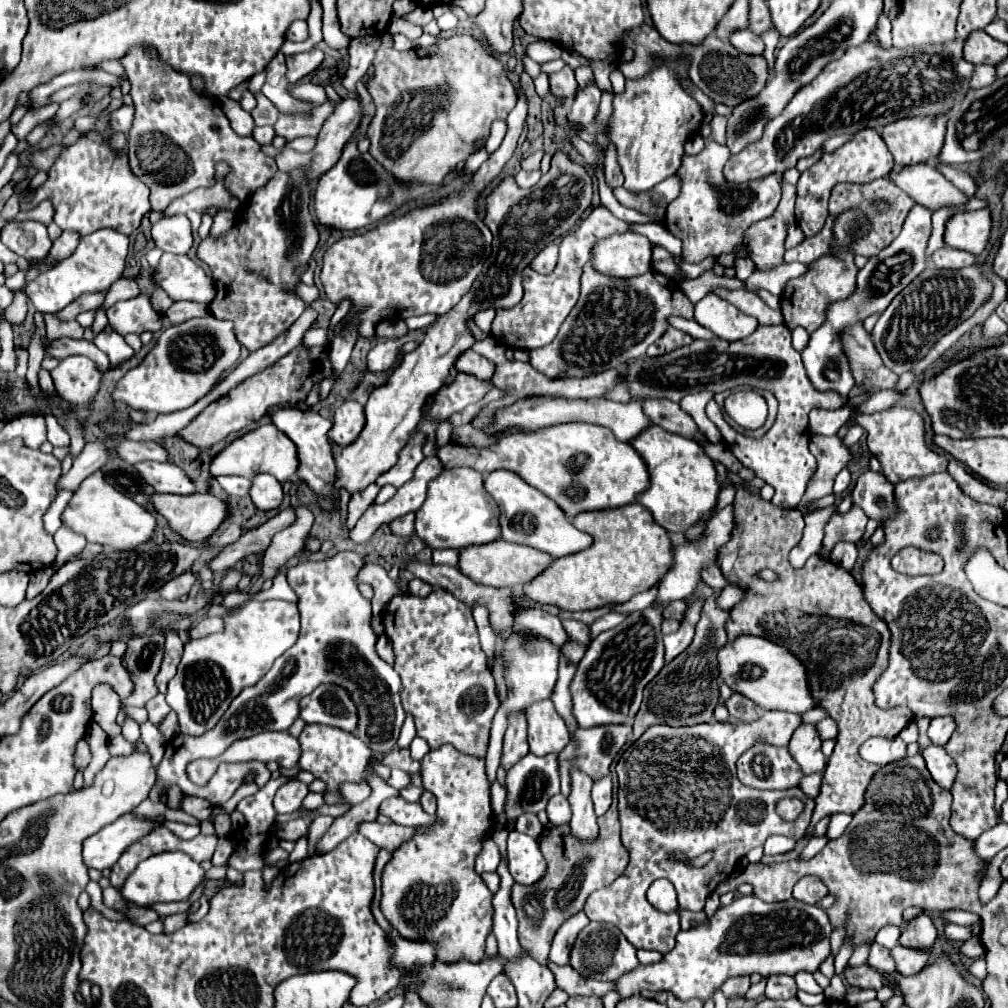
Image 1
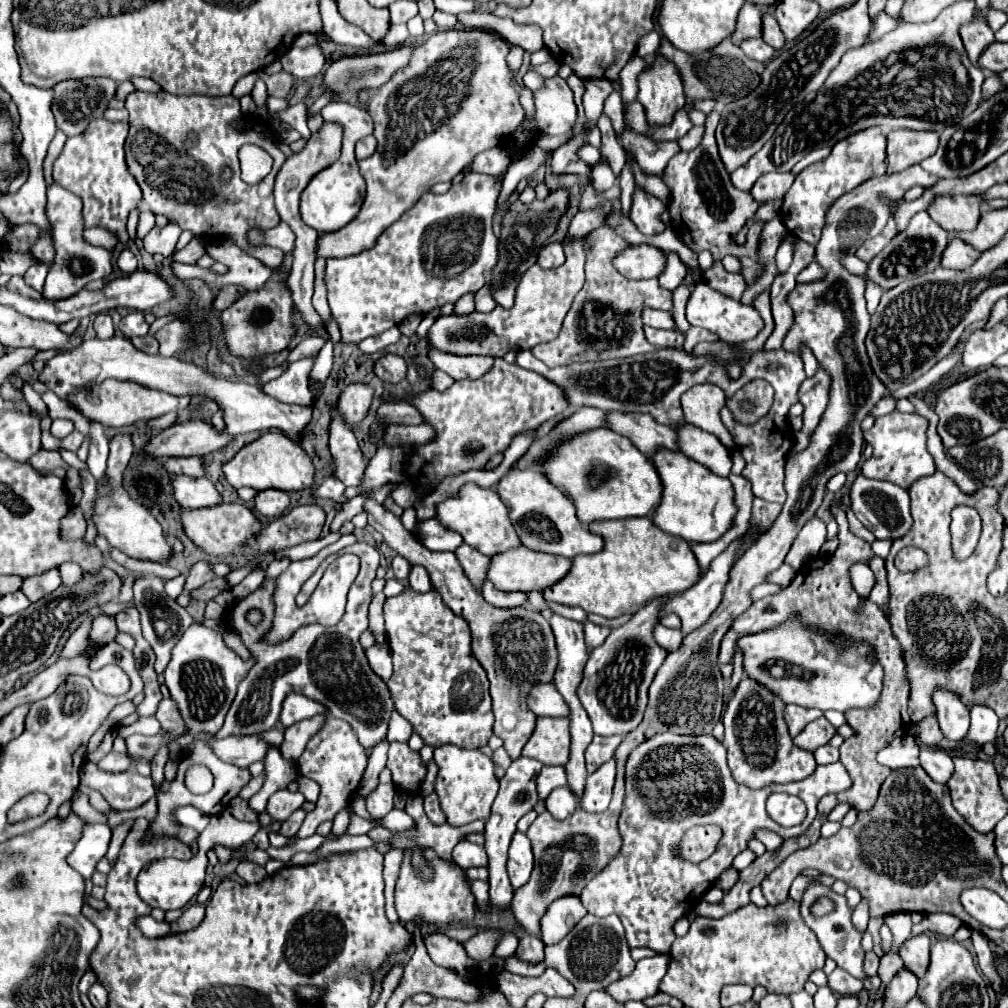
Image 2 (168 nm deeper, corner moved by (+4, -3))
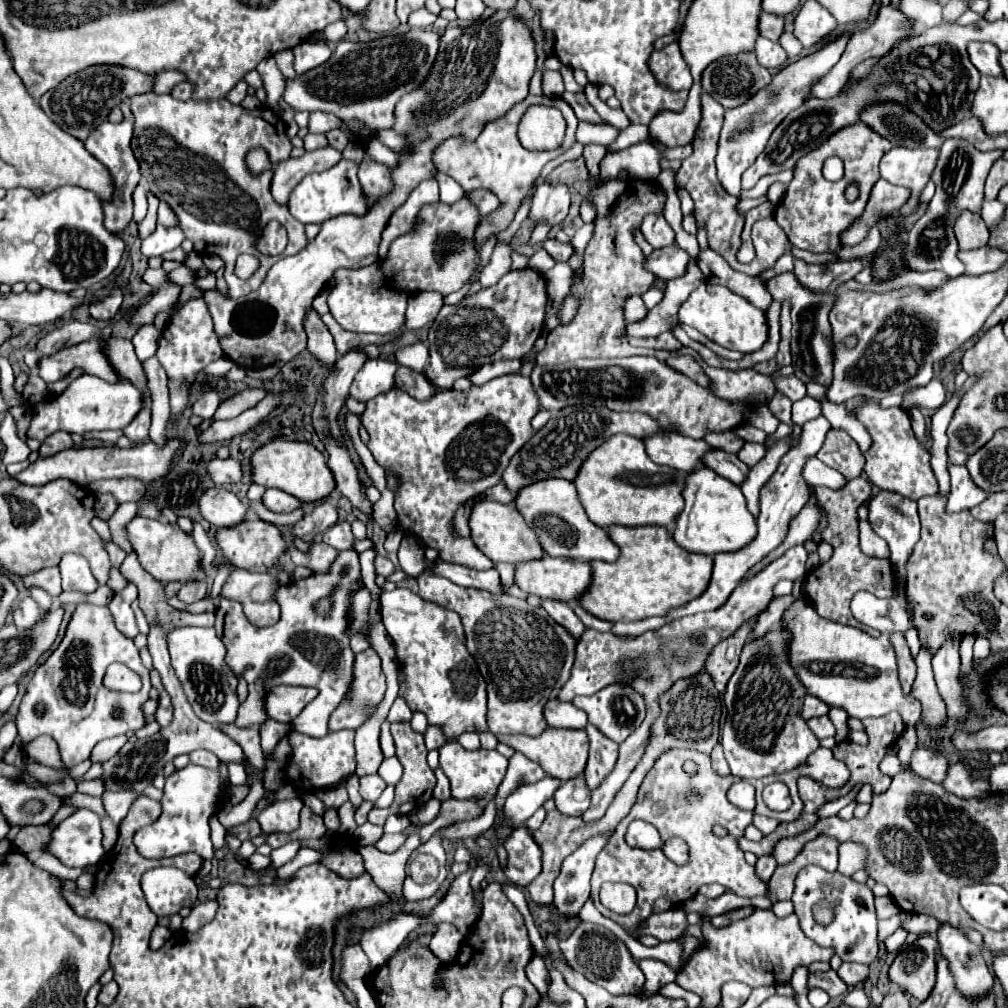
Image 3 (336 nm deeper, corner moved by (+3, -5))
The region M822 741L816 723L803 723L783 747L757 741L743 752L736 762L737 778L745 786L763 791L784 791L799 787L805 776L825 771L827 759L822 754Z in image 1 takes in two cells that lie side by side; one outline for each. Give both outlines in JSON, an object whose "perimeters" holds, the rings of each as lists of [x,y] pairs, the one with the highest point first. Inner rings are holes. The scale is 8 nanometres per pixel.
{"perimeters":[[[[803,723],[787,743],[790,754],[799,763],[805,776],[826,769],[827,759],[822,754],[822,741],[816,723]]],[[[757,741],[736,762],[737,778],[745,786],[763,791],[784,791],[799,787],[805,778],[803,769],[783,747]]]]}

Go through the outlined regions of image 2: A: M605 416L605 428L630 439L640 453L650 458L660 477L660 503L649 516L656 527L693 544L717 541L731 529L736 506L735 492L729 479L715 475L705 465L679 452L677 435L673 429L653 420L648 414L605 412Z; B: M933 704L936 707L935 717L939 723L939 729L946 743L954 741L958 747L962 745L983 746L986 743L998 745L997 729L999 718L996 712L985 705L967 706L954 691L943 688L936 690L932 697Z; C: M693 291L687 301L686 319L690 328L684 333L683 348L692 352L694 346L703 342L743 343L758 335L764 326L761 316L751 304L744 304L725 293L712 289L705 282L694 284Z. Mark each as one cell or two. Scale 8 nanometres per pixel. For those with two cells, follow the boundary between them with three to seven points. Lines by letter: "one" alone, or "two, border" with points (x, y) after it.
A: two, border (677, 451), (660, 447), (650, 457)
B: two, border (969, 706), (968, 729), (964, 736), (956, 743)
C: two, border (690, 326), (703, 327), (713, 332), (719, 339)

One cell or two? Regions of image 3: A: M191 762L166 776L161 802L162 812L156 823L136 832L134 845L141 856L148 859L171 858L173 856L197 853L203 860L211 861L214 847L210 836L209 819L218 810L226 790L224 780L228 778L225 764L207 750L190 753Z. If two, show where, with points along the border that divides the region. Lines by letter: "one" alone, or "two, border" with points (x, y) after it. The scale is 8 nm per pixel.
A: two, border (191, 762), (209, 768), (216, 768), (219, 763)

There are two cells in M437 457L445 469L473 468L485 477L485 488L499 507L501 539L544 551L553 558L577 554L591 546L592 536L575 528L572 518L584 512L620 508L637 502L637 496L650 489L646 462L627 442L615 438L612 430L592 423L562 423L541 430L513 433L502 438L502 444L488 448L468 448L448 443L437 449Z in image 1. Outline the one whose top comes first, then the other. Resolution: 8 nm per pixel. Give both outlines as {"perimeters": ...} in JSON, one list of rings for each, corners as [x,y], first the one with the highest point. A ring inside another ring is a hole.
{"perimeters":[[[[562,423],[541,430],[513,433],[502,444],[488,448],[468,448],[448,443],[437,449],[445,469],[473,468],[487,476],[499,469],[516,472],[530,486],[547,494],[565,510],[571,521],[584,512],[620,508],[637,502],[637,496],[650,489],[646,462],[627,442],[615,438],[612,430],[592,423]]],[[[503,469],[489,472],[484,484],[501,513],[499,516],[501,539],[514,544],[531,546],[552,555],[555,559],[577,554],[593,543],[592,536],[575,528],[565,514],[565,510],[562,510],[557,502],[530,486],[516,472]]]]}

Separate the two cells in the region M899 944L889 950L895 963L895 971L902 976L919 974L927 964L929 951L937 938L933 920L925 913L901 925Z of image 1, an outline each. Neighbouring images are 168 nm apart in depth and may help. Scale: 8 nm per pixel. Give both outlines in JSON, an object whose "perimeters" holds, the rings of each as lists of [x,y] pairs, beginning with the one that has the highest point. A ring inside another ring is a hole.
{"perimeters":[[[[920,913],[907,924],[901,925],[901,931],[899,944],[921,952],[929,952],[937,938],[933,920],[925,913]]],[[[897,944],[897,946],[890,949],[889,954],[895,963],[895,971],[902,976],[919,974],[929,964],[929,952],[905,948],[901,944]]]]}

